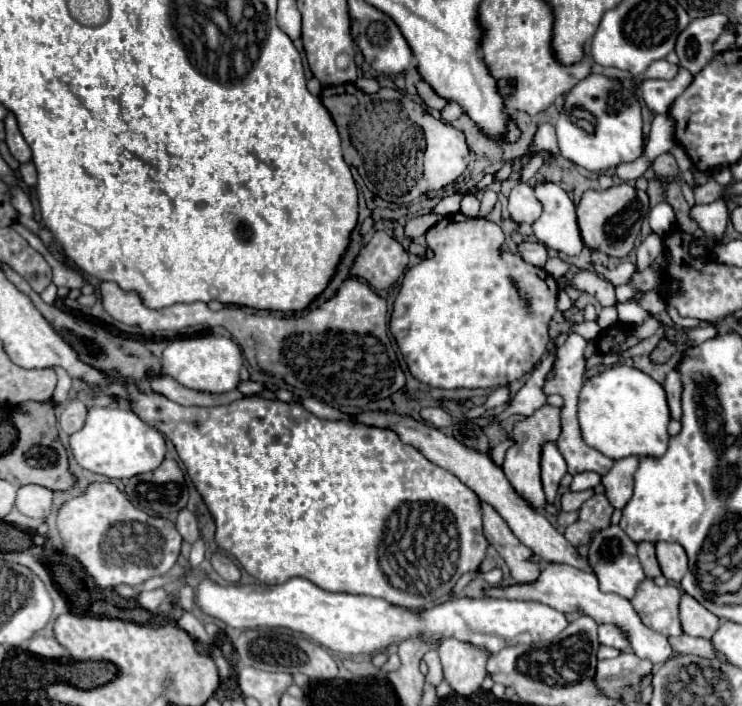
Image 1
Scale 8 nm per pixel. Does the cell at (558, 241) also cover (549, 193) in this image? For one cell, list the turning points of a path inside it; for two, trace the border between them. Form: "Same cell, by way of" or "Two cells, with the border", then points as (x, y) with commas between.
Same cell, by way of (564, 200)

